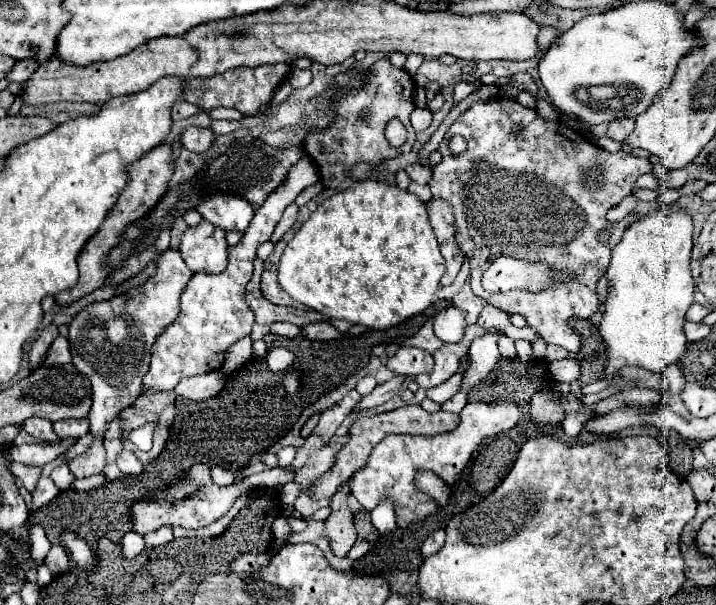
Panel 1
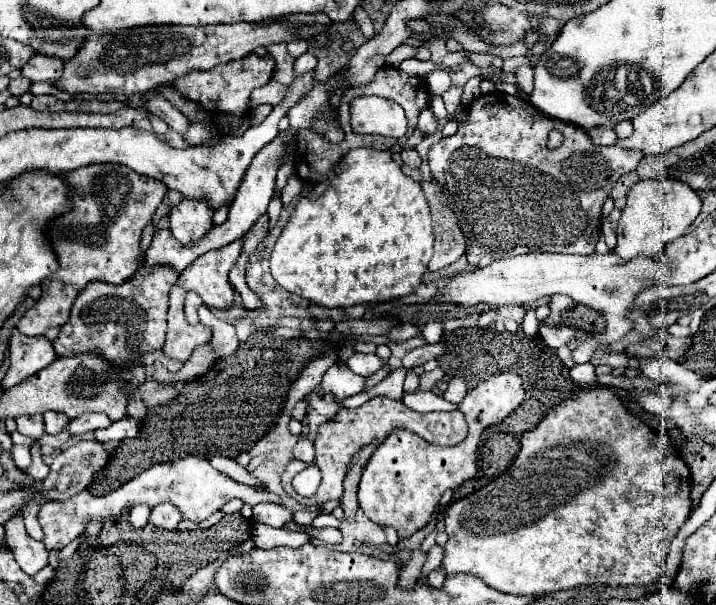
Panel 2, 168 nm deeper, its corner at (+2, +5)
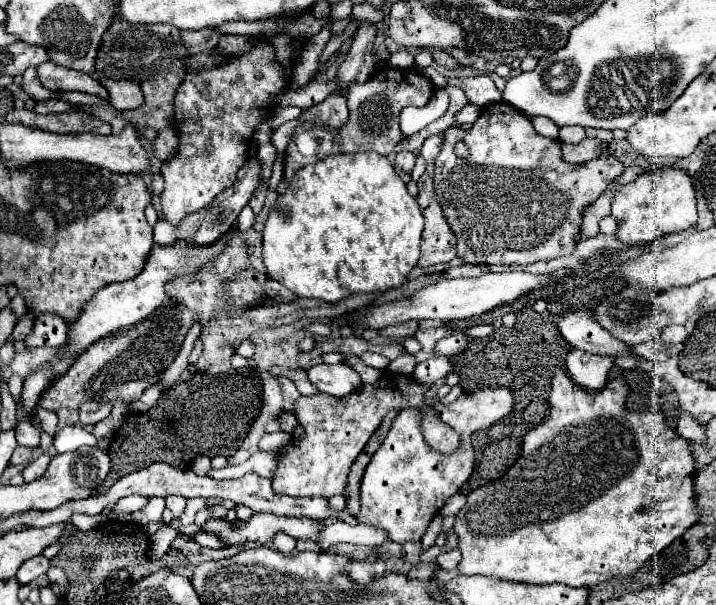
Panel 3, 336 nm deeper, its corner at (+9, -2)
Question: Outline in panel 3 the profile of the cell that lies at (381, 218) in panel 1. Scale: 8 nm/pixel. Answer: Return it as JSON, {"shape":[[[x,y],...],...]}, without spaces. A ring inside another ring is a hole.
{"shape":[[[378,153],[330,155],[314,165],[300,167],[284,195],[272,205],[262,229],[262,257],[268,275],[298,297],[336,303],[354,293],[386,291],[404,285],[420,257],[422,229],[422,211],[388,157]]]}

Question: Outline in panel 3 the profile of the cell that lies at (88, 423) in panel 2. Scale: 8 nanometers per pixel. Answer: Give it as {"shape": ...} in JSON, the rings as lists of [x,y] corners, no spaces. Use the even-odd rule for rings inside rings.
{"shape":[[[82,403],[82,417],[80,421],[84,425],[96,425],[98,421],[102,421],[110,411],[112,411],[112,403]]]}

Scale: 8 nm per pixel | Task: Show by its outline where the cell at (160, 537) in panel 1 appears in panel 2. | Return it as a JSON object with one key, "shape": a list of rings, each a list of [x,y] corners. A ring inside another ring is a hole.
{"shape":[[[159,504],[157,508],[151,510],[151,516],[149,516],[149,522],[155,528],[163,528],[163,530],[175,530],[179,520],[181,520],[181,514],[171,504]]]}

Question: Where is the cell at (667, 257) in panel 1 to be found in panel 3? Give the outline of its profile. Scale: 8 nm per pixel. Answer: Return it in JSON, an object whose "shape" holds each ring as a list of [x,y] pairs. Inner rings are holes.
{"shape":[[[672,167],[650,169],[632,183],[624,185],[612,199],[612,217],[618,221],[616,237],[626,245],[644,245],[668,233],[680,233],[696,223],[694,185],[686,171]]]}

